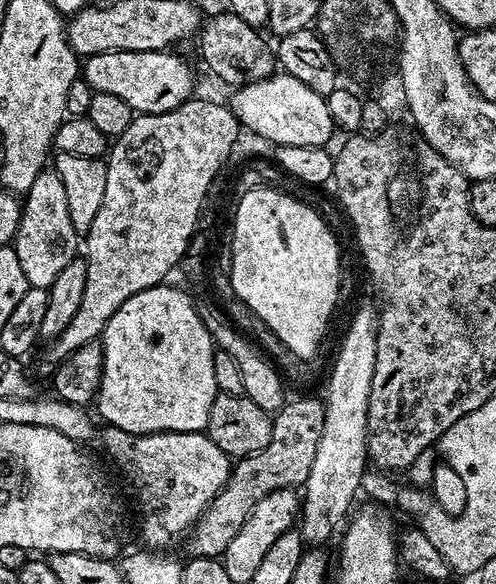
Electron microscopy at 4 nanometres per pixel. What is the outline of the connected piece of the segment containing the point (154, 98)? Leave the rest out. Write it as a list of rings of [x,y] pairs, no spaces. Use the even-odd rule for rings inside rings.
[[[111,51],[91,55],[83,61],[83,80],[94,93],[119,95],[119,99],[123,99],[134,114],[171,111],[194,96],[189,65],[173,53],[176,52]]]

